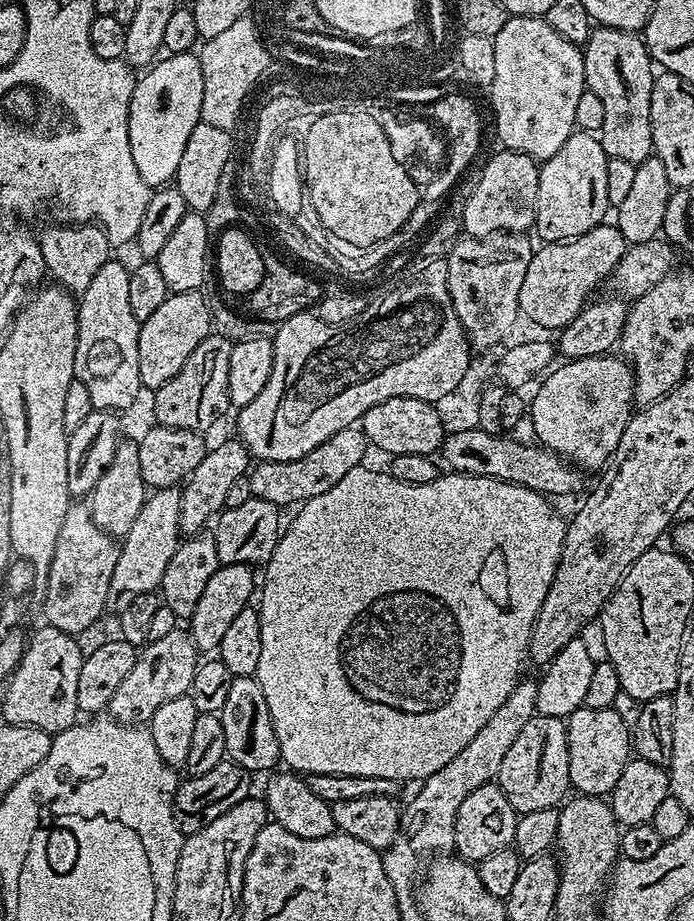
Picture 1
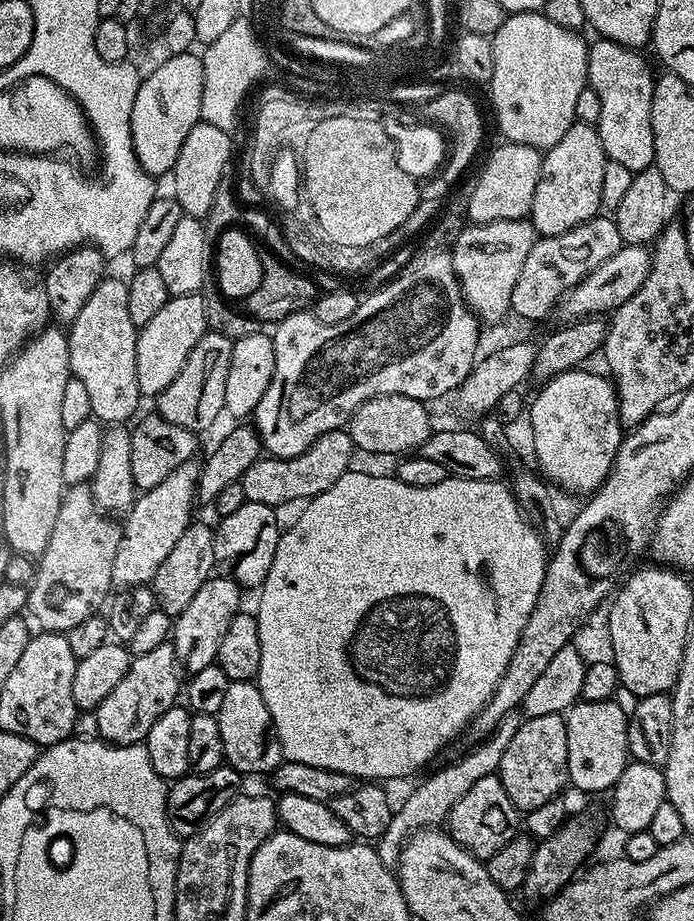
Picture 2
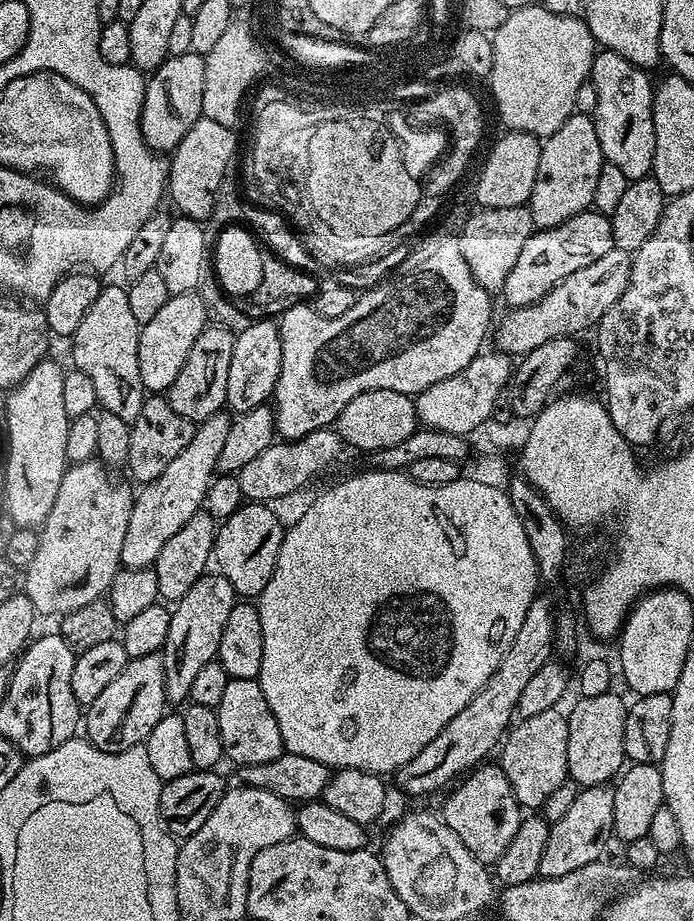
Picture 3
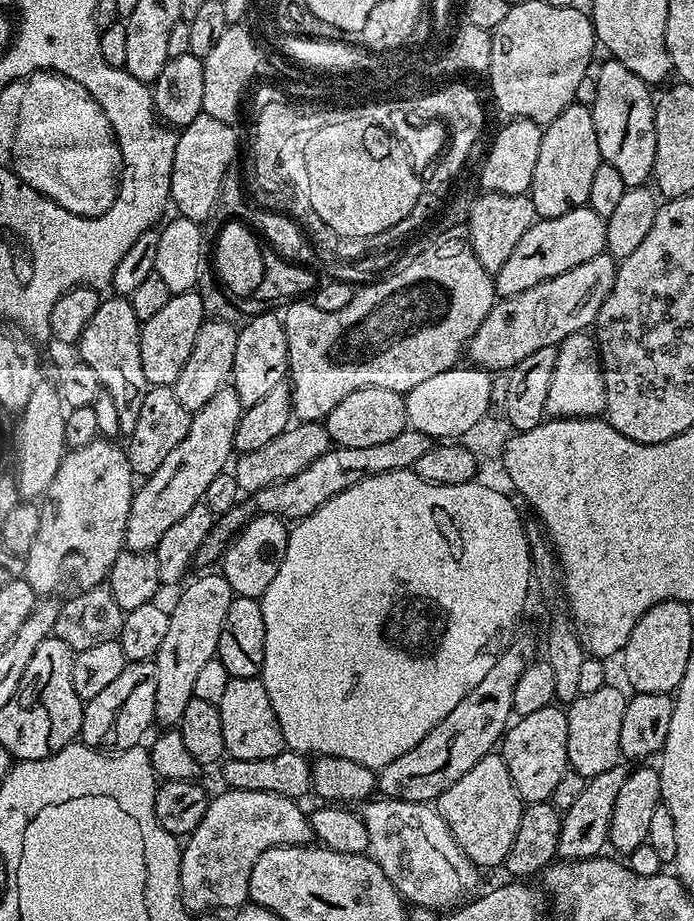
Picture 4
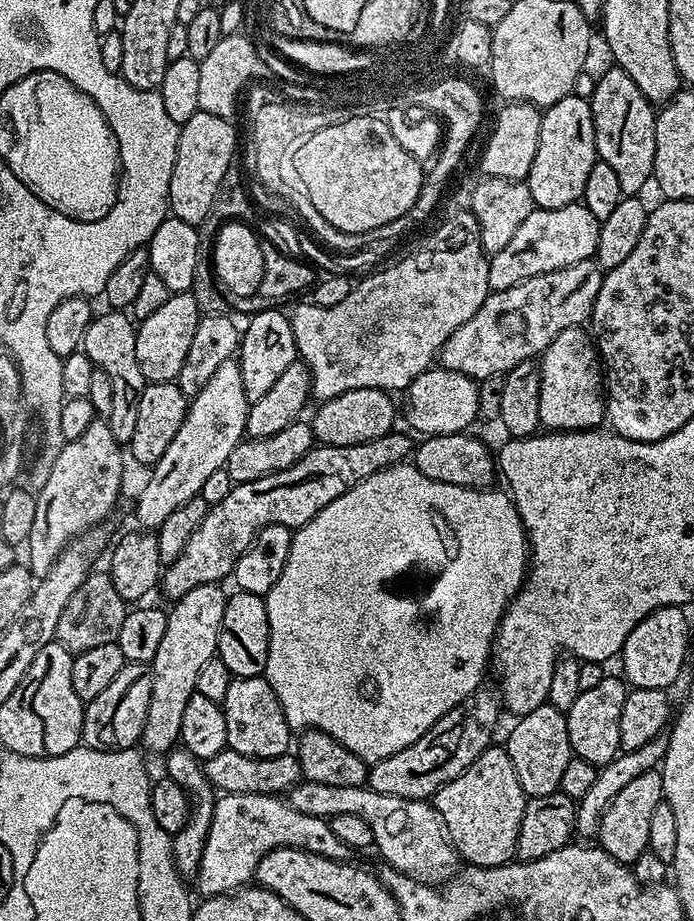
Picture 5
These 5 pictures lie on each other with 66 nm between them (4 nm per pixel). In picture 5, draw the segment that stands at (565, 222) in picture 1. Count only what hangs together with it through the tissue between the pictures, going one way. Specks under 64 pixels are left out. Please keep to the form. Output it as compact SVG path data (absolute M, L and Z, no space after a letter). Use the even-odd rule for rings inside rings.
M574 95L558 98L554 106L543 109L538 130L538 150L534 154L534 162L528 171L527 186L533 205L546 210L558 210L562 206L577 203L586 190L586 178L590 169L596 165L596 135L594 134L594 118L592 105L587 99Z

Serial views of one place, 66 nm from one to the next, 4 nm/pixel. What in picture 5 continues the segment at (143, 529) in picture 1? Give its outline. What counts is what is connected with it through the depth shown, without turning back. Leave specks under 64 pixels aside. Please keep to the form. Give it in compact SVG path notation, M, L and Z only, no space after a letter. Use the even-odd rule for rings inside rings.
M235 359L222 362L222 366L214 370L214 378L210 378L210 382L206 382L206 386L202 386L202 390L198 390L198 394L191 397L186 418L182 427L178 429L178 434L174 434L170 446L166 446L166 454L162 454L162 458L151 465L149 472L152 473L149 474L148 481L140 492L140 501L136 504L136 520L141 529L158 530L162 522L166 522L166 518L170 518L170 514L178 510L178 506L182 506L190 498L199 496L202 486L206 486L206 478L210 478L214 470L227 465L230 450L234 450L234 446L238 446L240 441L245 439L244 427L249 403L248 392L242 386L239 363Z

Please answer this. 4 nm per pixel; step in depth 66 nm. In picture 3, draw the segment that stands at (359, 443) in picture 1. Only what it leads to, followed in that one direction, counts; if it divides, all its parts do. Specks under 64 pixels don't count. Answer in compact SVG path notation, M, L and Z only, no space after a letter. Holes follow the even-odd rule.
M335 427L319 428L297 440L274 442L258 458L242 466L238 474L242 494L248 502L276 502L299 488L304 488L315 476L320 476L340 456L342 441Z

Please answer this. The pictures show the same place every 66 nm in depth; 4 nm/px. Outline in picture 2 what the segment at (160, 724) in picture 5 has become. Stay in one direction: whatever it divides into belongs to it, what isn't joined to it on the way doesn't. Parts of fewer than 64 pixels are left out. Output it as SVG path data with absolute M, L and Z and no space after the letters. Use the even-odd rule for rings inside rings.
M223 574L213 575L202 586L202 590L194 594L186 610L182 610L180 615L175 617L171 625L170 643L174 646L181 665L189 673L202 670L202 666L216 663L218 646L222 646L222 634L226 634L226 626L230 626L236 613L241 611L240 595L242 589L232 577Z

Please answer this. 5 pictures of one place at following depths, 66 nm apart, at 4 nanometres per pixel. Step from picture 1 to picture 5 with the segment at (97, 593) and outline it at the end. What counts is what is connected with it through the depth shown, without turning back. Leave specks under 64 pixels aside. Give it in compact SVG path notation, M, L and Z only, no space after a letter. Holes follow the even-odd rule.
M97 418L94 422L90 422L90 426L86 426L82 438L67 441L64 447L51 457L52 469L44 480L44 489L35 493L37 510L34 526L31 527L26 541L26 549L28 548L26 567L32 571L33 577L45 576L72 540L93 531L111 514L112 507L120 496L120 487L124 484L124 456L120 452L123 452L122 445L114 438L107 419Z

